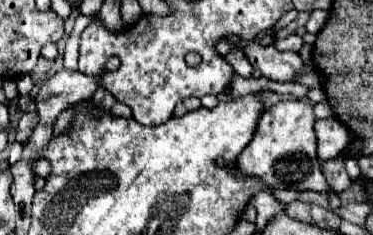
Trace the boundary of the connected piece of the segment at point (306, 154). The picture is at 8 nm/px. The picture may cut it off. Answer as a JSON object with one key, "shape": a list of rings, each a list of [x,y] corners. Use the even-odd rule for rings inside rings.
{"shape":[[[281,101],[269,107],[259,125],[255,127],[255,137],[249,141],[247,149],[237,157],[237,169],[243,175],[253,175],[265,181],[273,189],[301,189],[301,191],[321,191],[327,193],[329,185],[321,173],[321,163],[317,159],[317,137],[315,137],[315,115],[313,105],[303,101]]]}

